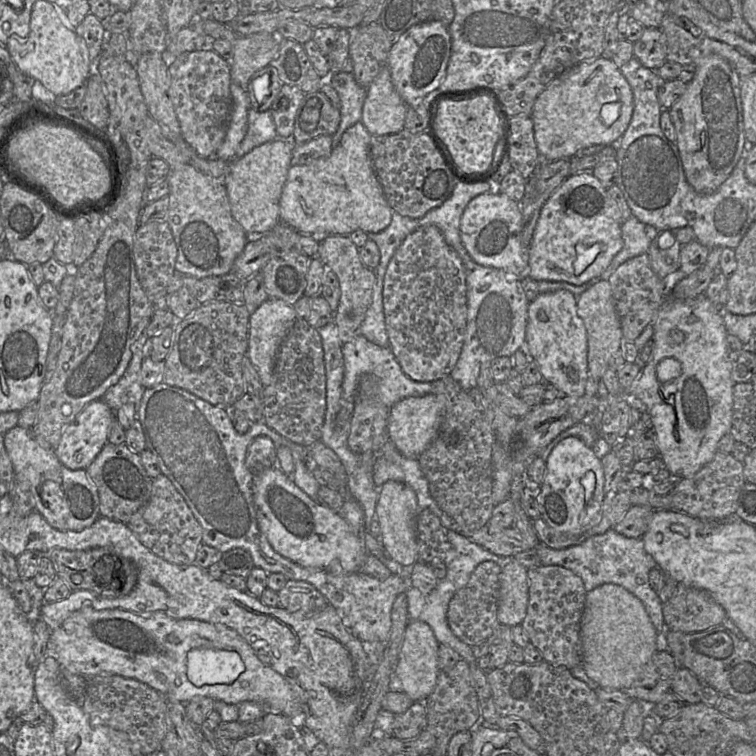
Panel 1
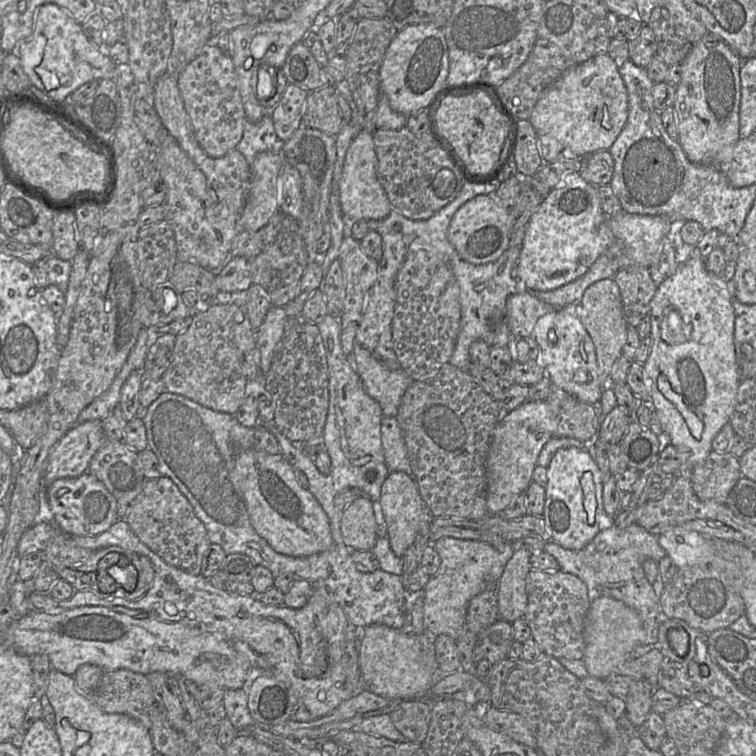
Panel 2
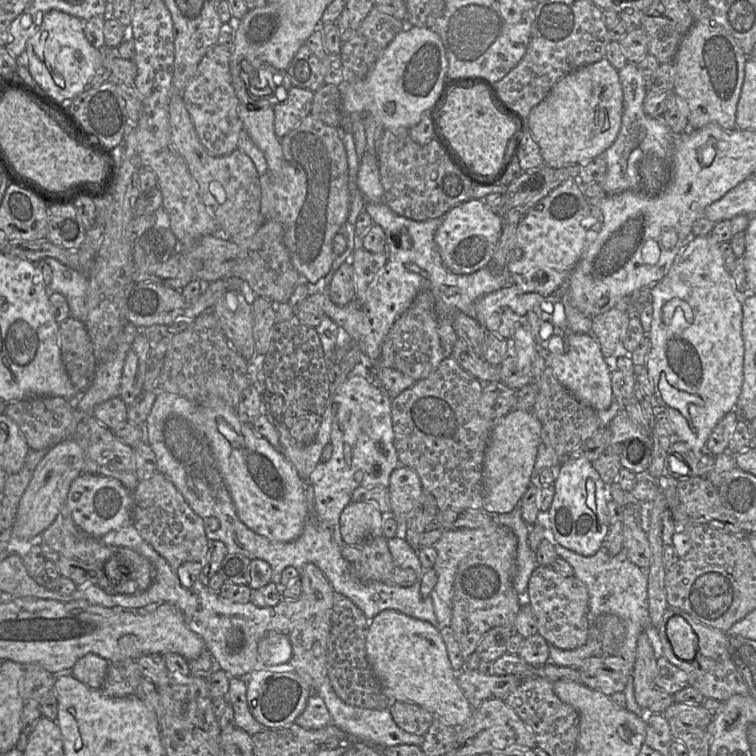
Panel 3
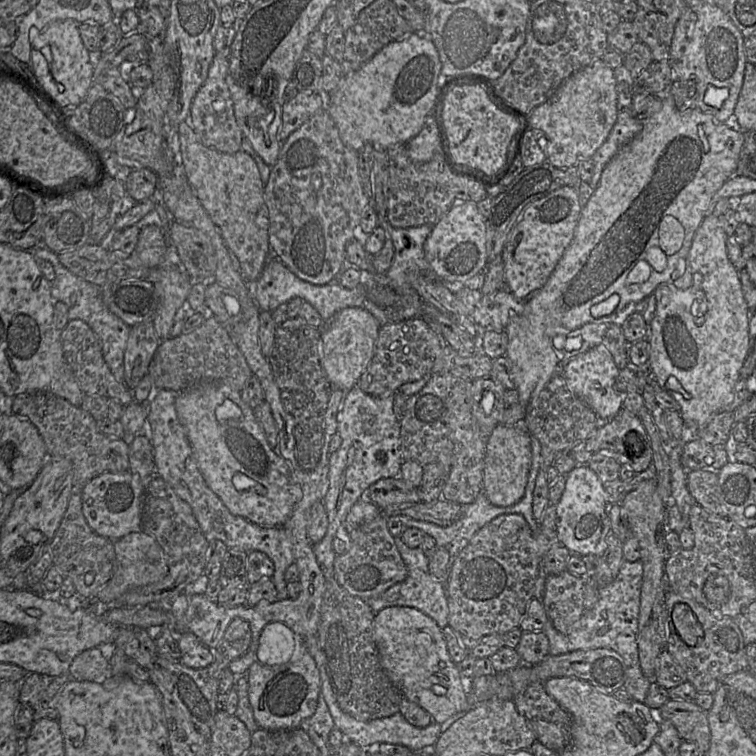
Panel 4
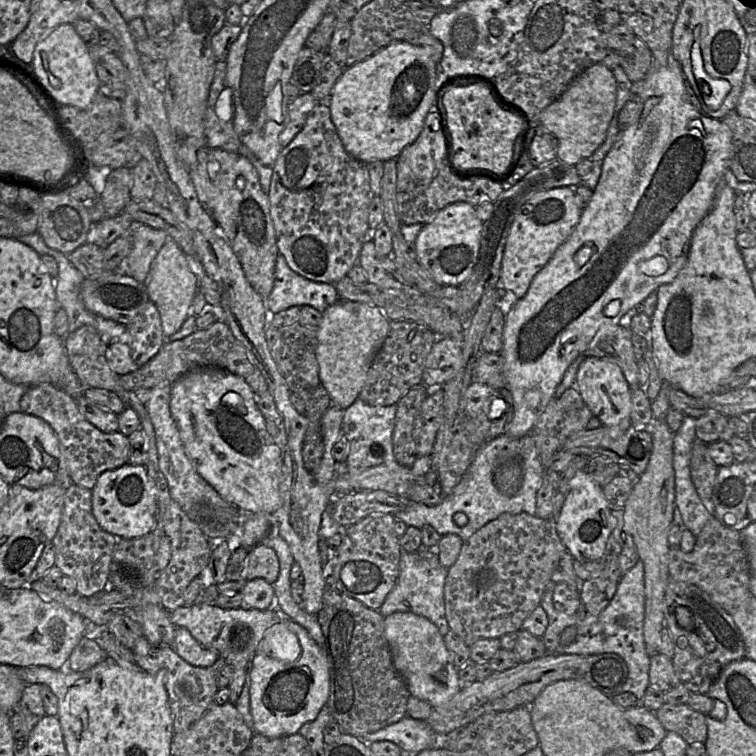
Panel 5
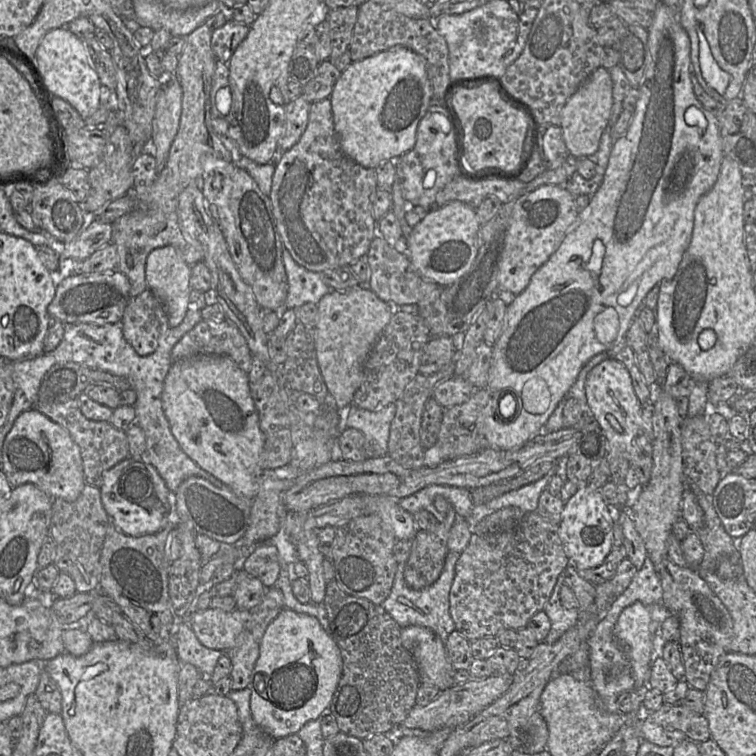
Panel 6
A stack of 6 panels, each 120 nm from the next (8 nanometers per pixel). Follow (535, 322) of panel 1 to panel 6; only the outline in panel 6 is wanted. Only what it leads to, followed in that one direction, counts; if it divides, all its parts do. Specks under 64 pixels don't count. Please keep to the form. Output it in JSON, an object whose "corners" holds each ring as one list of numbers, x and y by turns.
{"corners":[[607,358,597,364,588,373,585,381,585,394,591,415,604,431,608,441,606,459,613,481,619,493,632,491,636,493,639,488,629,489,625,484,625,477,630,468,628,453,632,440,640,434,642,404,637,398,632,378,625,365,615,359]]}

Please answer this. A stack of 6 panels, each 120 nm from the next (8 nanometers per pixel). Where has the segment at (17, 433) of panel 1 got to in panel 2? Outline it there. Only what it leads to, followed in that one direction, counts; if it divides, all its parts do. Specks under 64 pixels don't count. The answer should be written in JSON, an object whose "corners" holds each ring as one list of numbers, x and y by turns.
{"corners":[[89,472,78,477,57,479,48,486,46,493,53,521,66,534,95,536,119,519,116,498]]}

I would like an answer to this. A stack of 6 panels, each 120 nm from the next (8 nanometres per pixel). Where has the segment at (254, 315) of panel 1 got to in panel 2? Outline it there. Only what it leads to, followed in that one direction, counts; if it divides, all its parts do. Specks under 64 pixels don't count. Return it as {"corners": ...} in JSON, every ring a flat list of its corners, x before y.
{"corners":[[271,307,264,322,255,332,260,374,265,376,272,363,274,349,282,337,288,317,284,307]]}

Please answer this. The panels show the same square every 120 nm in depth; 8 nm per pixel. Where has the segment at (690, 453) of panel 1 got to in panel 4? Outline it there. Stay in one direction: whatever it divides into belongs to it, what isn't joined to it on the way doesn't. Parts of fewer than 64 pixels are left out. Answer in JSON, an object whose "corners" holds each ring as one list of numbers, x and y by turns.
{"corners":[[706,216,695,233,687,256,687,264,693,274,699,273,702,276,700,285,692,285,686,290,681,290,671,282,662,283,653,293,656,298,656,311,650,326,647,325,648,363,659,386,680,406,679,412,684,421,684,429,678,441,682,441,682,444,696,438,697,430,712,415,729,411,736,389,745,382,740,379,740,369,750,351,750,314,738,271,728,257,727,238,723,227,723,216]]}

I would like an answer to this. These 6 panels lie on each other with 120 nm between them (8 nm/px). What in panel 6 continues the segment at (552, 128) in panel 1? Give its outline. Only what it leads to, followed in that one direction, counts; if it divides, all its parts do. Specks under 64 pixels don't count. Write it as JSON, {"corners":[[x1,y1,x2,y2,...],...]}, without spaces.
{"corners":[[603,66,594,70,567,100,560,112,560,127,569,154,580,159,593,157,600,138,608,124,613,105,613,82,609,71]]}

